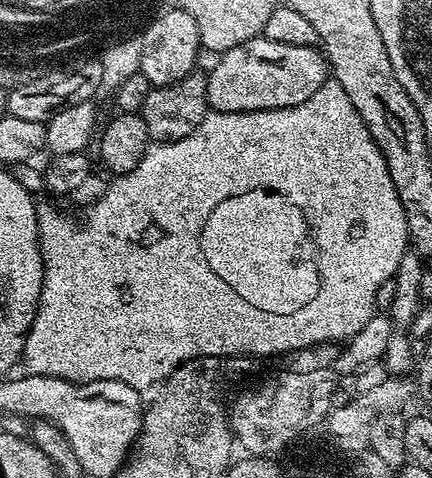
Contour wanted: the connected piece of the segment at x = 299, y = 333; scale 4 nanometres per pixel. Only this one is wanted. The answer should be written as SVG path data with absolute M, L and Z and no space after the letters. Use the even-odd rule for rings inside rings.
M333 79L323 82L305 103L295 105L292 109L266 109L265 111L253 111L252 113L216 113L208 112L207 118L193 131L193 135L185 135L185 139L176 141L160 141L148 144L145 155L133 171L124 173L114 178L115 182L100 195L95 201L95 206L87 213L87 218L83 221L83 226L74 225L63 213L58 213L51 205L40 204L35 210L37 223L39 224L39 250L43 256L43 290L39 296L39 310L35 313L35 318L31 324L31 330L27 332L27 338L23 344L23 356L21 358L22 368L30 375L41 375L42 377L56 377L66 381L77 381L80 383L91 383L113 379L114 381L124 381L129 383L129 387L146 391L150 385L163 383L172 372L184 361L193 360L195 357L238 357L240 355L250 355L252 358L271 357L274 353L294 354L296 350L309 348L314 345L330 343L343 343L355 333L361 331L361 327L370 321L373 316L374 292L379 284L385 280L394 278L397 267L401 263L403 254L408 252L409 238L407 235L407 213L401 207L401 199L397 199L397 187L393 187L393 179L389 179L389 167L361 115L357 115L357 107L349 103L349 95L345 95L345 87Z

